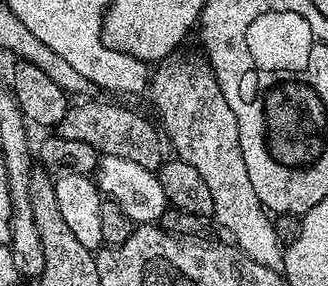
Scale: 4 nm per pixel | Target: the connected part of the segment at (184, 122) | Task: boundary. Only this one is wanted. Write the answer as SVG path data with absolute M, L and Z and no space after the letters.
M173 51L156 65L157 72L155 68L147 88L147 96L153 99L157 111L156 119L165 123L164 139L173 143L176 159L195 166L203 182L207 182L213 203L212 219L233 235L232 243L259 266L280 269L285 262L285 248L279 242L279 234L275 234L270 213L259 202L255 186L251 186L239 146L239 122L235 122L231 106L227 106L208 60L200 51L183 51Z

